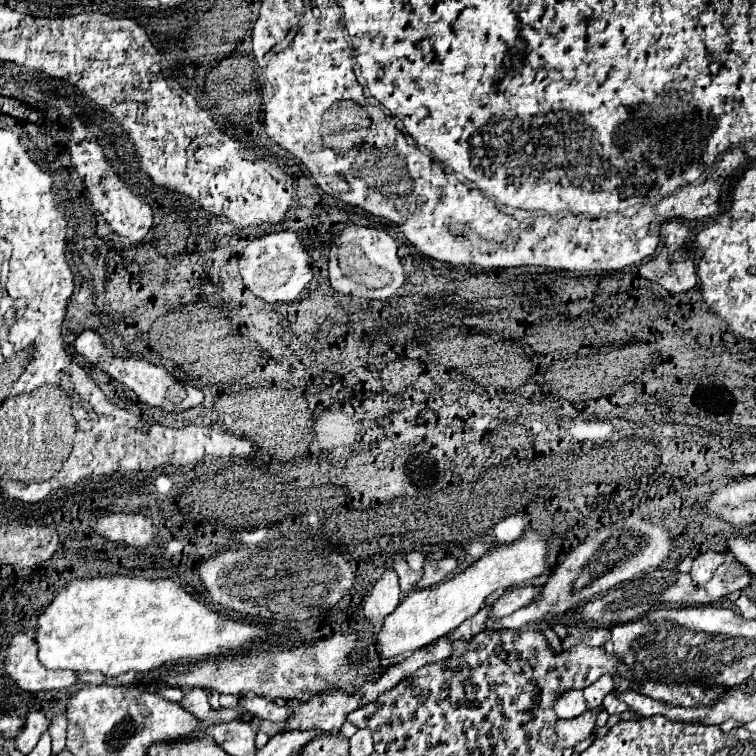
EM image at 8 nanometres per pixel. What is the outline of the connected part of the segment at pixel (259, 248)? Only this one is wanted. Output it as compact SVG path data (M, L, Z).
M288 230L272 232L272 234L266 234L266 236L250 242L240 258L240 276L244 280L244 286L250 288L252 294L260 296L266 302L278 300L278 288L280 288L278 272L286 270L284 272L286 278L288 278L288 274L294 276L296 272L302 272L302 268L298 268L298 264L304 264L304 250L306 250L306 246L300 242L300 238Z

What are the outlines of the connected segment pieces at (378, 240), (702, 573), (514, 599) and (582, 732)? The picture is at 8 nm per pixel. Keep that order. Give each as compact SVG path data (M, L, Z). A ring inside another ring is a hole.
M344 224L340 234L336 234L328 246L328 280L336 292L356 298L386 298L386 294L394 294L406 280L406 272L398 258L398 244L382 228ZM370 262L390 274L388 284L374 286L374 282L370 282L372 276L362 276L363 268L372 266Z
M706 552L706 554L700 554L694 564L692 564L692 570L690 570L690 576L694 582L698 584L704 584L712 578L712 574L716 572L716 568L724 562L724 556L722 554L716 554L716 552Z
M524 586L524 588L508 590L504 596L500 596L494 602L492 618L502 618L502 616L508 616L508 614L516 612L518 608L530 604L530 600L534 600L534 596L538 596L538 592L542 592L540 586Z
M586 710L584 714L570 720L558 720L556 722L558 748L574 748L578 742L586 740L594 730L594 722L596 722L594 710Z

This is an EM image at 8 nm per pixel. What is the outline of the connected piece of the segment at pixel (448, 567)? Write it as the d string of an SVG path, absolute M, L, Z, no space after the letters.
M446 556L446 558L440 558L440 560L432 560L432 562L426 562L426 564L424 564L424 576L422 576L422 580L418 582L416 588L434 586L434 584L446 580L446 578L454 572L456 566L458 566L458 562L456 562L456 558L452 558L452 556Z

